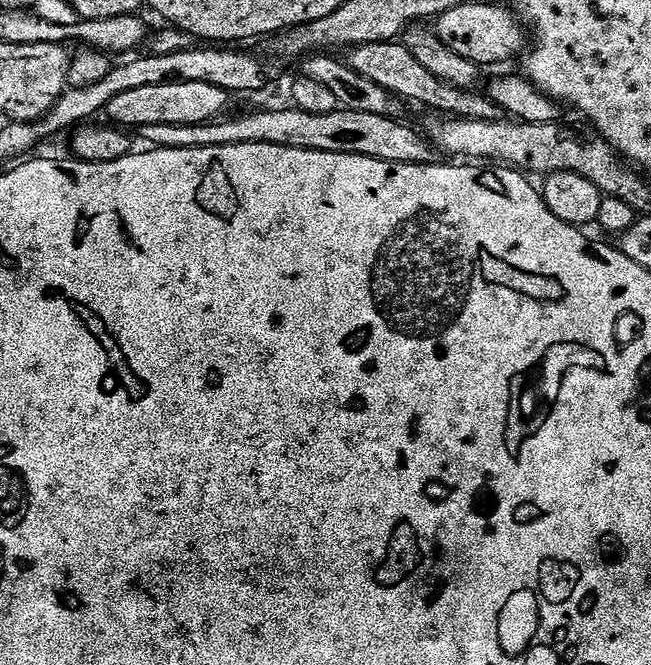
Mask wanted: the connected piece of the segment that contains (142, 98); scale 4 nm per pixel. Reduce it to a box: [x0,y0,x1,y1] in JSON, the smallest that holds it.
[106,82,229,130]

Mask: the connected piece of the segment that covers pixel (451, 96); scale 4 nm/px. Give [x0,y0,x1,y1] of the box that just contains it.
[346,41,506,121]

